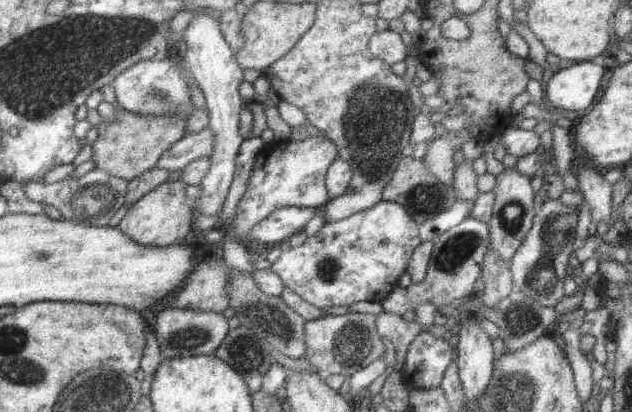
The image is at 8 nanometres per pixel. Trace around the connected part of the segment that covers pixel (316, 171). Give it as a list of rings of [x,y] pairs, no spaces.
[[[325,135],[310,137],[304,141],[277,142],[273,140],[260,152],[244,197],[240,199],[236,219],[230,225],[222,225],[227,232],[234,230],[238,238],[252,243],[252,228],[268,219],[278,208],[298,206],[315,208],[325,206],[331,200],[327,189],[327,171],[340,157],[339,146]]]

